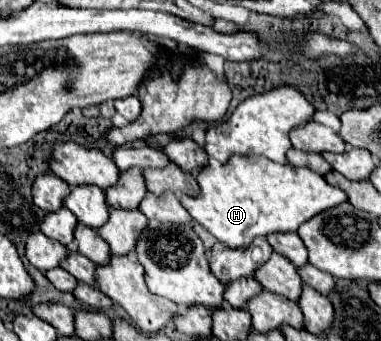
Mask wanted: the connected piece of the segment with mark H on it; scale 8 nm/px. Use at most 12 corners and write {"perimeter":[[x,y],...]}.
{"perimeter":[[231,155],[181,195],[227,247],[297,227],[347,195],[309,167]]}

